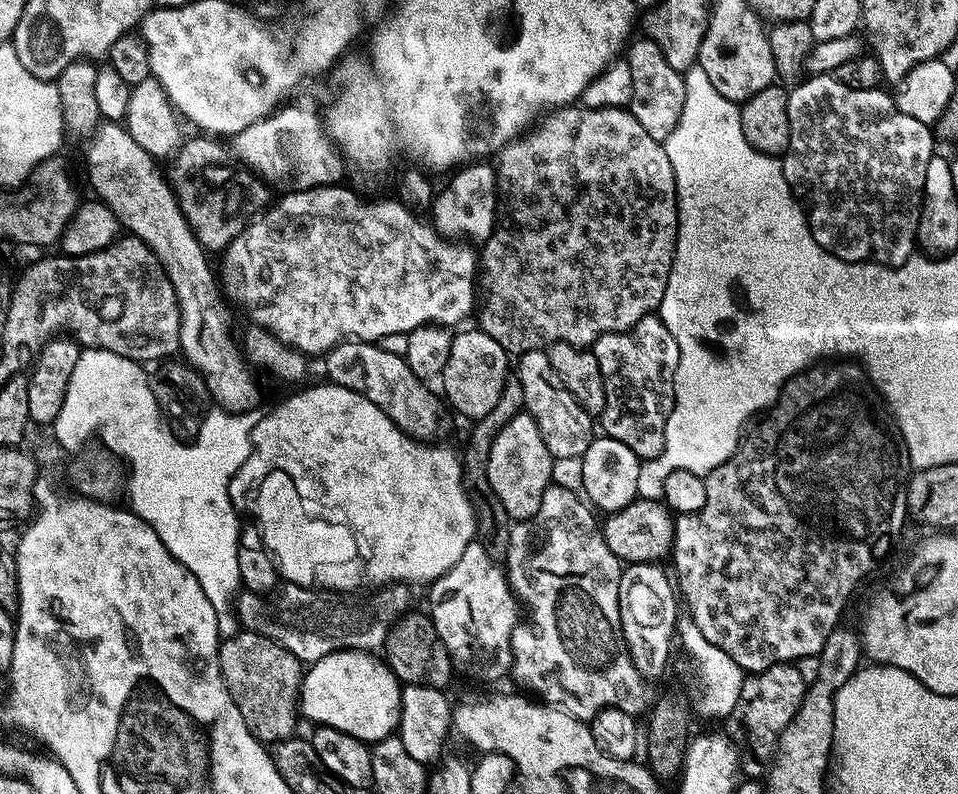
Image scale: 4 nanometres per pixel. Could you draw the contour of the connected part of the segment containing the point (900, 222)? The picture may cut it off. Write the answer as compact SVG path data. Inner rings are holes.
M832 74L804 78L796 89L788 92L788 117L790 128L794 128L794 154L782 163L786 182L791 187L800 184L800 188L810 192L812 204L806 209L806 215L818 246L855 264L871 262L895 266L909 260L918 248L916 231L920 225L920 207L924 204L926 166L930 166L930 158L934 154L934 132L929 125L918 122L918 118L902 114L895 99L880 91L879 87L850 90L850 86L842 86L842 82L838 82ZM816 122L818 132L812 132Z

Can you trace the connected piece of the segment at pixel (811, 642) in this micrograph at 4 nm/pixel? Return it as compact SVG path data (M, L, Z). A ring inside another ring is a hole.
M825 353L824 356L817 356L815 360L797 368L791 375L784 376L784 379L785 385L782 386L776 403L760 418L765 420L757 419L741 435L735 454L704 477L706 506L685 516L677 515L672 526L670 561L676 567L674 584L683 607L692 616L695 625L702 630L707 642L724 650L748 674L758 674L775 664L801 662L807 656L819 657L822 646L826 646L826 638L830 638L830 634L841 623L840 615L843 614L852 591L859 586L860 579L875 566L876 560L882 559L891 550L896 535L904 526L904 519L908 520L910 516L906 472L904 476L906 460L895 433L890 428L888 430L880 418L880 413L892 413L892 403L884 395L880 385L876 384L866 358L855 356L855 353Z

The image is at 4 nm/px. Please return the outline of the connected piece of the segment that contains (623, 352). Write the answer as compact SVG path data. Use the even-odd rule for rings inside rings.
M659 315L644 316L633 328L625 332L607 332L597 338L590 351L598 358L598 366L602 370L604 389L606 390L606 406L600 413L599 423L604 423L603 435L622 442L622 446L630 446L641 461L653 460L662 454L666 442L666 422L675 404L674 374L678 370L678 342L670 330L660 321Z

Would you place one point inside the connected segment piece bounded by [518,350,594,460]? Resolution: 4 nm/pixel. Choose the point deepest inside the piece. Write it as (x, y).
(566, 429)

